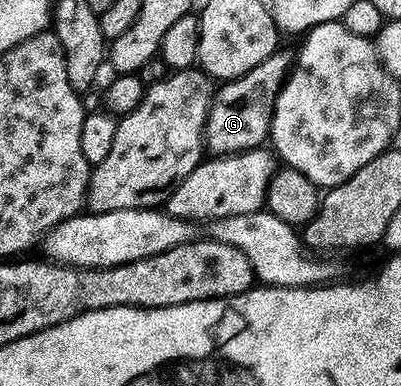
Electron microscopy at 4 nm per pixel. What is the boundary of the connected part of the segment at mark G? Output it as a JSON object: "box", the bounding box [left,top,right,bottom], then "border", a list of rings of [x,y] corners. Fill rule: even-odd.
{"box":[204,50,292,155],"border":[[[275,50],[244,76],[223,81],[219,85],[222,87],[213,91],[204,129],[204,146],[211,155],[237,154],[261,147],[267,141],[275,98],[292,67],[291,55],[284,50]]]}

